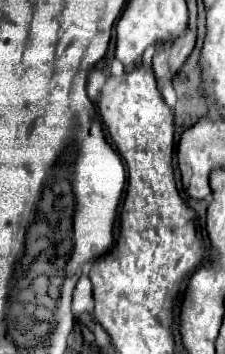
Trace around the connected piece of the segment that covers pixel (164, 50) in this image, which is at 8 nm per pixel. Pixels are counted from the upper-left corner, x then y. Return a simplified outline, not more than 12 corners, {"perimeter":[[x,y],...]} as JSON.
{"perimeter":[[185,30],[173,42],[157,44],[153,72],[173,78],[195,46]]}

